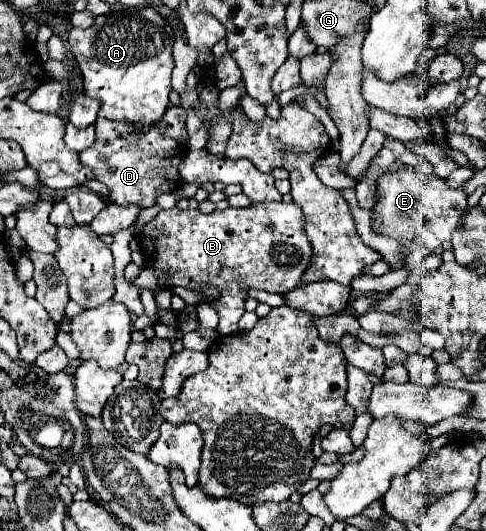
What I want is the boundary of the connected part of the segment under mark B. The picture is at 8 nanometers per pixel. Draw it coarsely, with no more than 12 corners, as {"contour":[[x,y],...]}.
{"contour":[[301,208],[163,210],[137,232],[161,286],[287,294],[311,260]]}

